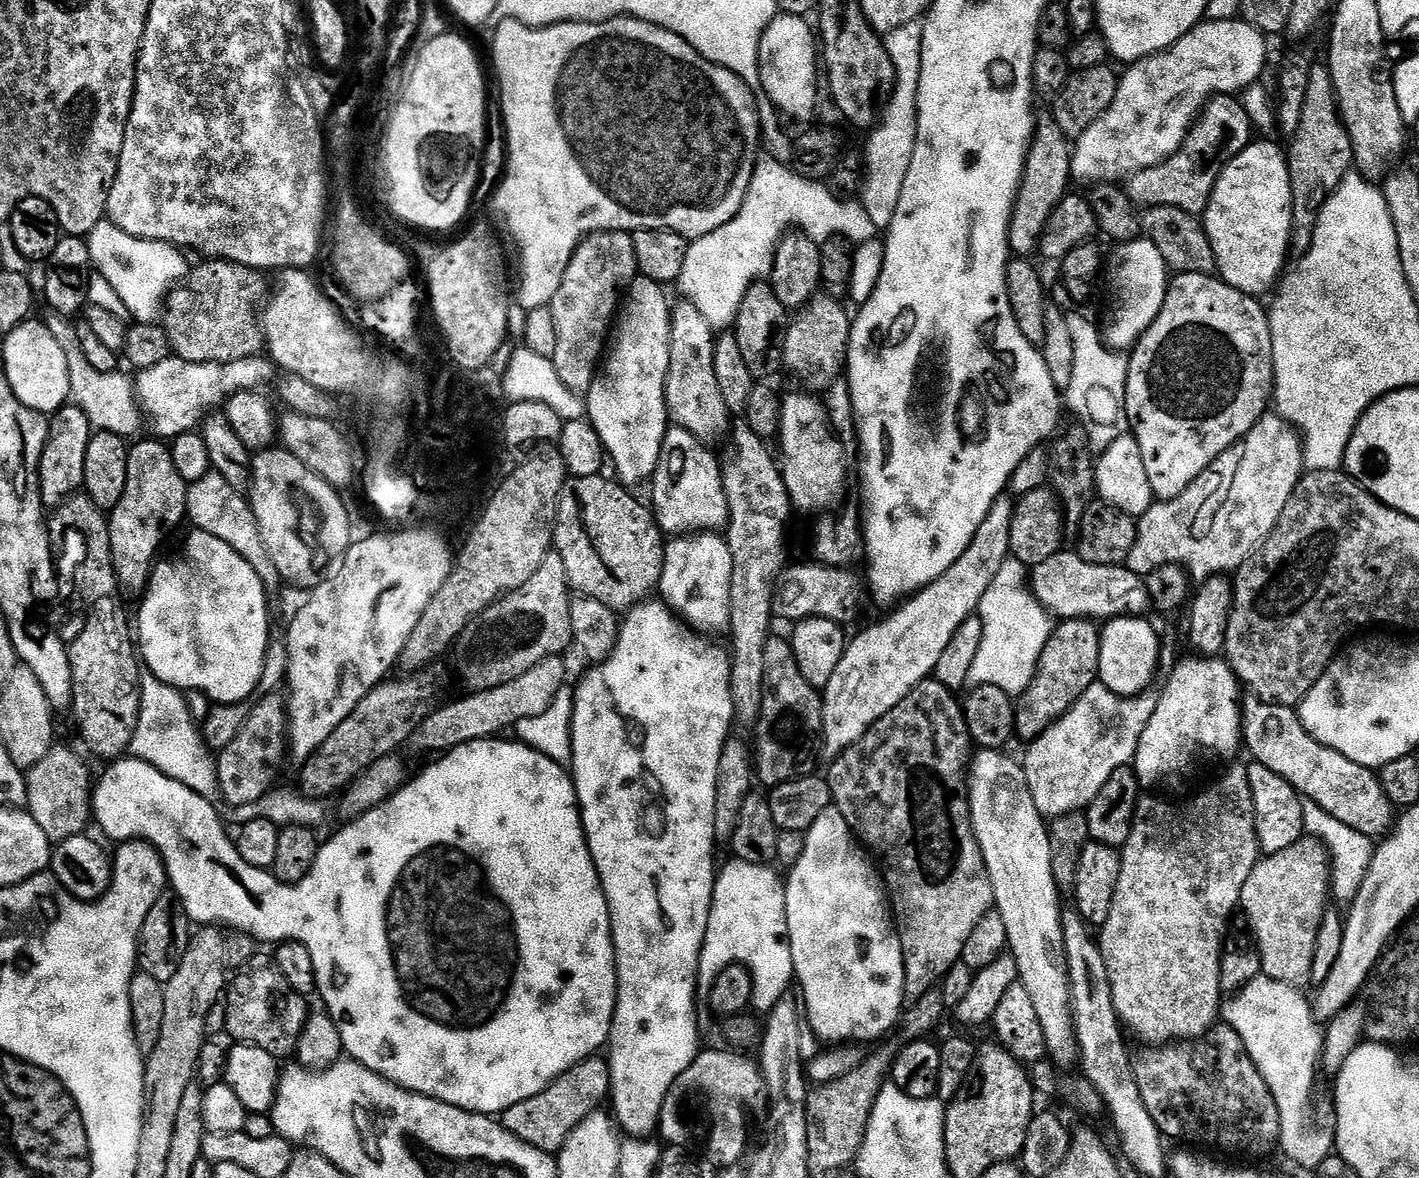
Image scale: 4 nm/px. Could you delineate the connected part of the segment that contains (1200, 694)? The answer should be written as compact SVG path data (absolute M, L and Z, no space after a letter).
M1194 658L1196 660L1184 660L1172 673L1168 676L1168 689L1163 693L1159 693L1156 709L1150 718L1150 722L1146 726L1146 730L1140 739L1140 745L1136 751L1134 761L1134 775L1137 781L1143 782L1145 785L1156 784L1160 780L1160 776L1180 776L1184 772L1184 768L1191 766L1193 760L1204 760L1209 756L1212 760L1228 760L1236 751L1241 751L1242 748L1242 693L1241 685L1238 683L1235 674L1232 672L1232 667L1228 665L1227 659L1224 658Z

